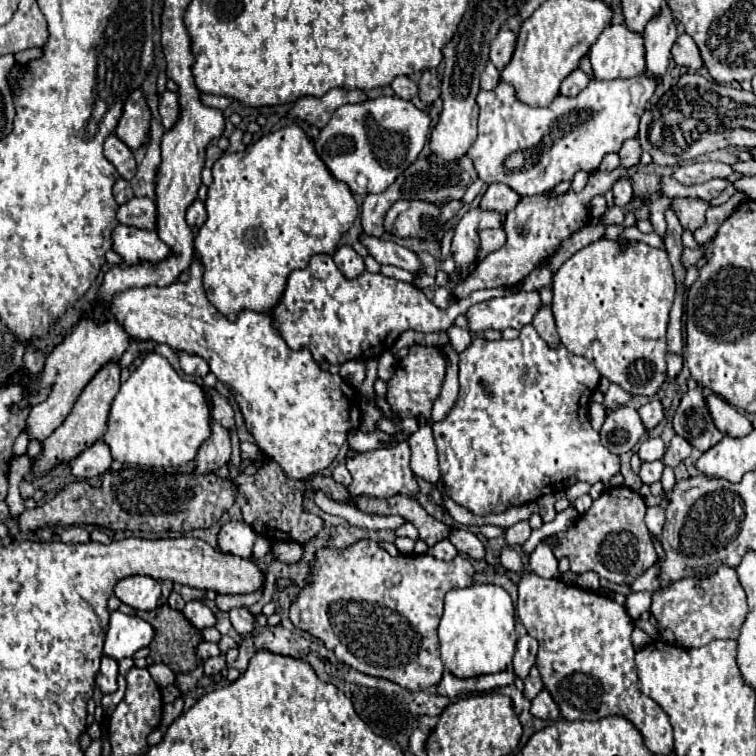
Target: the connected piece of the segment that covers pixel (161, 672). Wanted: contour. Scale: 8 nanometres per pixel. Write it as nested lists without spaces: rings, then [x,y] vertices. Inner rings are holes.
[[[160,663],[160,665],[150,665],[148,671],[150,671],[150,675],[152,675],[152,679],[154,679],[154,683],[156,683],[158,687],[166,687],[166,685],[172,685],[172,683],[174,683],[174,673],[172,673],[170,667],[164,665],[164,663]]]

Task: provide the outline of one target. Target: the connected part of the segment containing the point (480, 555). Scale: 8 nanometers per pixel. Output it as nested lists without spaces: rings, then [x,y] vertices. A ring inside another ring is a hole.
[[[450,527],[448,541],[460,551],[468,553],[472,559],[484,559],[484,545],[478,541],[478,537],[466,529],[454,529]]]

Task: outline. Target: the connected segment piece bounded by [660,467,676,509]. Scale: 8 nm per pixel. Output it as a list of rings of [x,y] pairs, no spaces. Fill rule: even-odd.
[[[666,467],[664,469],[664,475],[662,475],[662,479],[660,479],[660,483],[662,483],[662,487],[664,487],[664,499],[662,499],[662,507],[666,509],[668,507],[668,495],[670,495],[670,491],[672,491],[672,487],[674,487],[674,483],[676,483],[676,479],[674,479],[674,471],[670,469],[670,467]]]

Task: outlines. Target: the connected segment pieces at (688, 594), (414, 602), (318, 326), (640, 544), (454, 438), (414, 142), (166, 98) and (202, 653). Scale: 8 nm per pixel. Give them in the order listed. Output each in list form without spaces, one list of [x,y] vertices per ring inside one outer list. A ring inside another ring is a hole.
[[[722,565],[712,575],[686,577],[656,589],[652,593],[650,613],[656,617],[662,629],[668,629],[676,635],[678,645],[704,647],[714,639],[738,639],[740,627],[748,613],[748,605],[736,571]]]
[[[372,539],[356,541],[346,549],[322,547],[316,551],[314,561],[310,563],[310,575],[306,577],[304,589],[290,605],[290,621],[296,629],[302,629],[312,637],[324,641],[324,645],[336,655],[336,659],[346,663],[348,667],[372,677],[388,679],[410,691],[422,691],[426,687],[438,685],[444,673],[436,635],[442,617],[444,595],[450,589],[472,585],[472,577],[472,563],[460,555],[448,563],[434,559],[432,555],[392,557]]]
[[[314,255],[306,269],[294,271],[288,279],[284,297],[270,311],[276,329],[284,337],[290,349],[308,347],[314,359],[320,363],[328,359],[330,365],[344,363],[348,359],[372,359],[390,349],[404,331],[446,331],[460,313],[466,313],[474,303],[510,295],[514,289],[482,289],[470,293],[466,299],[454,301],[450,309],[442,311],[426,299],[422,289],[384,277],[382,273],[364,271],[360,277],[348,281],[336,267],[330,255]]]
[[[626,485],[610,487],[568,531],[556,535],[560,543],[554,547],[554,555],[558,559],[570,557],[570,569],[578,575],[596,571],[600,577],[612,583],[632,585],[634,579],[640,577],[656,561],[654,543],[644,525],[644,513],[646,505],[636,491],[628,489]]]
[[[532,325],[522,327],[520,335],[512,341],[488,341],[474,335],[472,343],[460,353],[458,399],[446,419],[432,425],[440,481],[444,481],[446,495],[474,515],[488,515],[538,501],[546,493],[562,495],[576,481],[608,483],[620,473],[620,461],[606,451],[588,419],[590,397],[598,381],[600,373],[588,359],[568,355],[564,345],[550,349]]]
[[[378,97],[372,101],[342,105],[320,131],[314,147],[330,175],[346,183],[352,193],[382,193],[396,177],[416,161],[428,141],[430,117],[410,101],[398,97]]]
[[[166,91],[160,97],[160,117],[162,117],[162,125],[164,129],[172,129],[180,117],[180,103],[178,103],[178,95],[172,91]]]
[[[204,641],[204,643],[198,645],[196,653],[198,653],[200,659],[208,659],[208,657],[216,657],[216,655],[220,655],[220,649],[218,649],[216,643],[208,643],[208,641]]]

